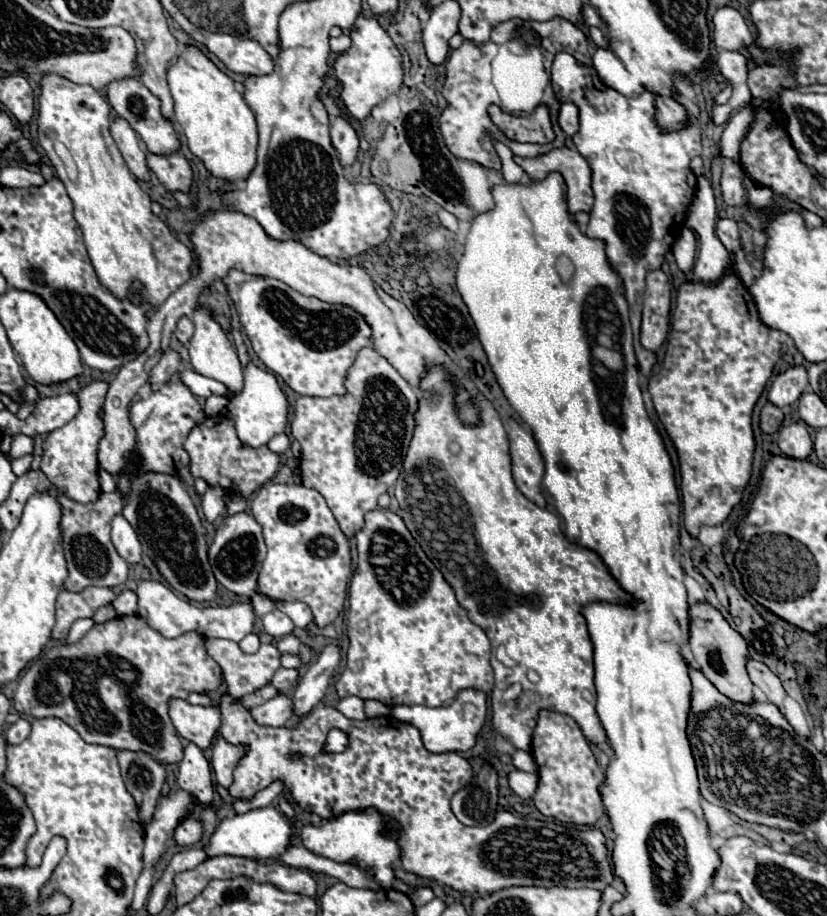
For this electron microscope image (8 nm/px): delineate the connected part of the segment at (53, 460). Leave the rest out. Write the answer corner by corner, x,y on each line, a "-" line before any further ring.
94,381
86,385
80,393
80,411
78,415
66,423
64,427
48,433
44,439
44,455
40,463
40,471
48,477
52,485
66,493
66,497
76,499
78,503
90,503
100,497
100,483
98,483
98,441
104,437
104,425
98,417
98,411
104,403
108,385
104,381

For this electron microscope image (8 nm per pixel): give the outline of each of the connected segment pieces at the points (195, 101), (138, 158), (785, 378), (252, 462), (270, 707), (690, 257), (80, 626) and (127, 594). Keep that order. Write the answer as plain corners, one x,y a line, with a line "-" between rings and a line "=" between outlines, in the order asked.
184,45
176,55
174,63
168,65
168,85
174,99
174,121
182,127
182,133
188,139
190,151
202,159
206,169
214,177
222,177
226,181
238,181
252,171
256,165
256,119
250,107
244,103
244,97
236,91
234,81
224,75
198,47
=
116,117
110,123
110,135
116,141
128,169
136,175
136,179
148,181
150,175
148,175
148,165
146,165
146,153
140,145
138,135
132,131
132,127
128,127
128,121
=
802,365
790,367
774,379
774,383
768,391
768,401
776,403
778,407
784,409
800,399
800,395
806,391
806,385
808,385
806,369
=
226,415
206,417
204,423
196,425
188,439
184,441
184,449
190,455
190,471
198,479
206,479
210,485
220,485
230,493
240,493
242,497
250,497
256,489
260,489
266,481
274,477
280,465
278,453
270,451
266,445
248,447
244,445
234,429
234,421
=
278,693
266,703
250,709
250,713
258,725
268,725
268,727
284,727
294,719
292,699
284,693
=
687,227
682,229
672,247
672,253
676,257
678,267
686,273
688,279
692,279
692,265
694,265
694,257
696,257
696,237
691,229
=
78,619
74,625
72,625
72,629
70,629
70,635
68,635
68,643
76,643
76,639
80,639
80,637
84,637
90,629
94,627
94,619
=
122,589
116,599
112,601
112,607
116,609
118,615
138,615
138,605
136,605
136,593
130,589

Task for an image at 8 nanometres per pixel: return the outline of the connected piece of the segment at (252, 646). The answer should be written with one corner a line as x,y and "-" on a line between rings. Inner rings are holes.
254,633
246,635
246,637
240,641
240,649
242,649
244,653
256,653
258,647
260,647
260,641
258,641
258,637
256,637

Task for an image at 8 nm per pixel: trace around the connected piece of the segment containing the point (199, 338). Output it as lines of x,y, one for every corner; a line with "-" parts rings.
198,305
194,309
194,325
196,325
196,331
188,343
188,351
190,351
190,363
196,371
200,371
200,375
208,375
216,381
220,381
222,385
226,385
230,389
230,393
238,393
244,385
244,379
242,379
242,365
240,365
240,359
232,347
232,343
228,341
226,333
222,331
222,327
218,325
218,321
212,317
210,309
204,307
204,305

